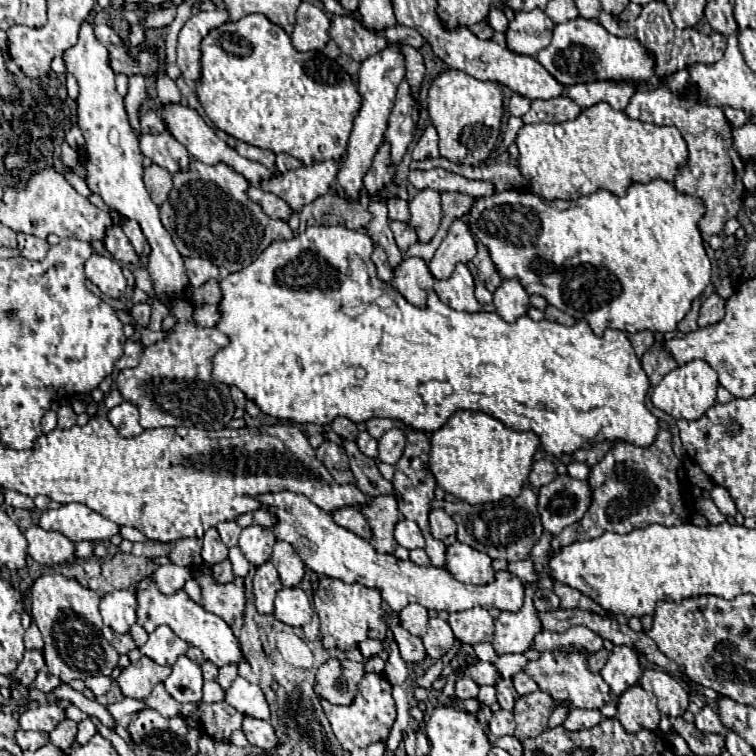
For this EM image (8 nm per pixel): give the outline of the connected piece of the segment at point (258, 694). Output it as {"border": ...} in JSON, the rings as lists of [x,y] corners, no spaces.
{"border":[[[237,677],[231,687],[227,689],[227,695],[225,695],[225,701],[229,705],[233,705],[237,711],[245,713],[245,715],[251,715],[251,717],[257,717],[257,719],[269,719],[269,705],[265,701],[265,695],[263,691],[249,683],[247,679],[243,677]]]}

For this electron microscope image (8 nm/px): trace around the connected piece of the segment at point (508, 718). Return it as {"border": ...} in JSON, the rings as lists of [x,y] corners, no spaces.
{"border":[[[499,709],[497,713],[493,713],[493,717],[491,717],[491,721],[489,721],[489,727],[491,727],[493,737],[513,735],[513,731],[515,731],[513,713],[511,713],[511,711],[503,711],[503,709]]]}

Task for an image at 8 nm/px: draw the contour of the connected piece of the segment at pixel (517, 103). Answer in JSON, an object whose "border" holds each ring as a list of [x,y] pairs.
{"border":[[[513,93],[511,101],[509,101],[509,113],[515,117],[523,117],[529,111],[529,105],[531,105],[531,101],[527,97]]]}

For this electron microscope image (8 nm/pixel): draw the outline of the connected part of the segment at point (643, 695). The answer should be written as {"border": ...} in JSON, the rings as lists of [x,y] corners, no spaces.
{"border":[[[641,685],[629,687],[617,701],[615,719],[621,721],[627,733],[639,733],[641,729],[655,731],[661,719],[655,695],[647,693]]]}

